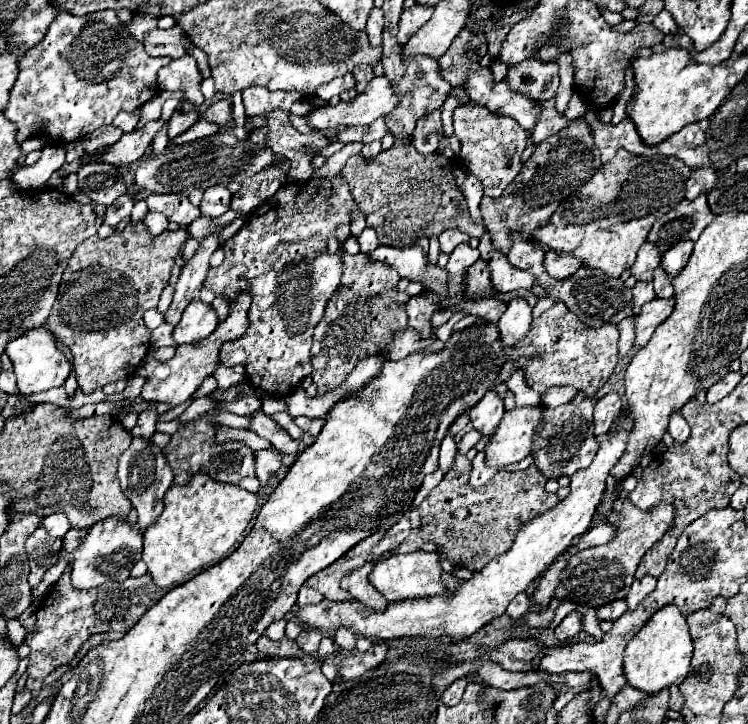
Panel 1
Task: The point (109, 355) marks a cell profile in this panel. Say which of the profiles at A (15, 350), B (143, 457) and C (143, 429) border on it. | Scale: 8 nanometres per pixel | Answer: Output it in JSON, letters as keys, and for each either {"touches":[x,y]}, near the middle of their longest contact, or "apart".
{"A":{"touches":[50,331]},"B":"apart","C":"apart"}

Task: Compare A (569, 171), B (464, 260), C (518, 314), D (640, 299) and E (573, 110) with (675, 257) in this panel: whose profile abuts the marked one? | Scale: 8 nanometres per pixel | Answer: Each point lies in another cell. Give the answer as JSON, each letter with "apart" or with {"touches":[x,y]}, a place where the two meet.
{"A":"apart","B":"apart","C":"apart","D":"apart","E":"apart"}

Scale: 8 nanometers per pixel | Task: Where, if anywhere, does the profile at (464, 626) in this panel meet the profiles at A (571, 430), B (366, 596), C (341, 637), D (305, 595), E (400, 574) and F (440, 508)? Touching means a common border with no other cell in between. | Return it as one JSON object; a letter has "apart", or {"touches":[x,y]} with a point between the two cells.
{"A":{"touches":[593,458]},"B":{"touches":[368,607]},"C":{"touches":[347,627]},"D":{"touches":[309,605]},"E":{"touches":[419,598]},"F":{"touches":[517,532]}}

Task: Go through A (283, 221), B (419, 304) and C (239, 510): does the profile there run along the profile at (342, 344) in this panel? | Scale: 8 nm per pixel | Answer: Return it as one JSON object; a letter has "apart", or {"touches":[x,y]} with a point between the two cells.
{"A":{"touches":[323,313]},"B":{"touches":[406,315]},"C":"apart"}

